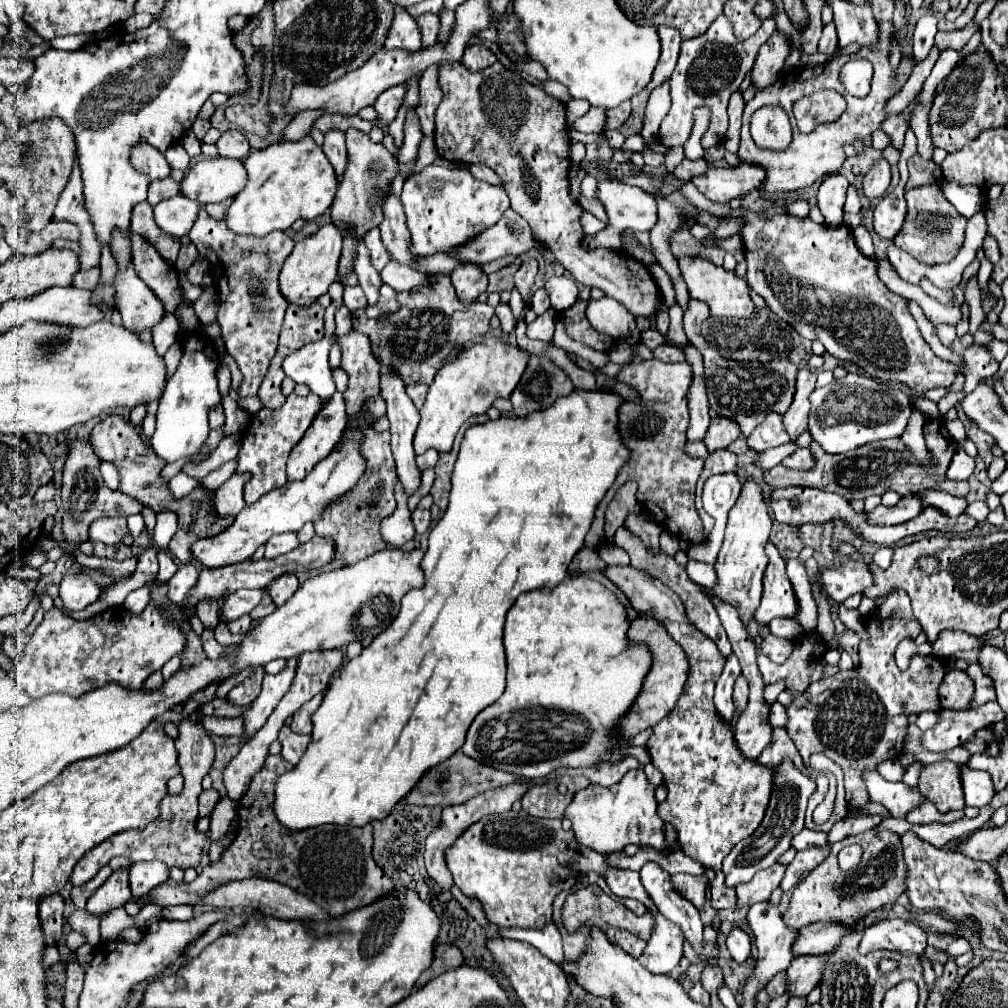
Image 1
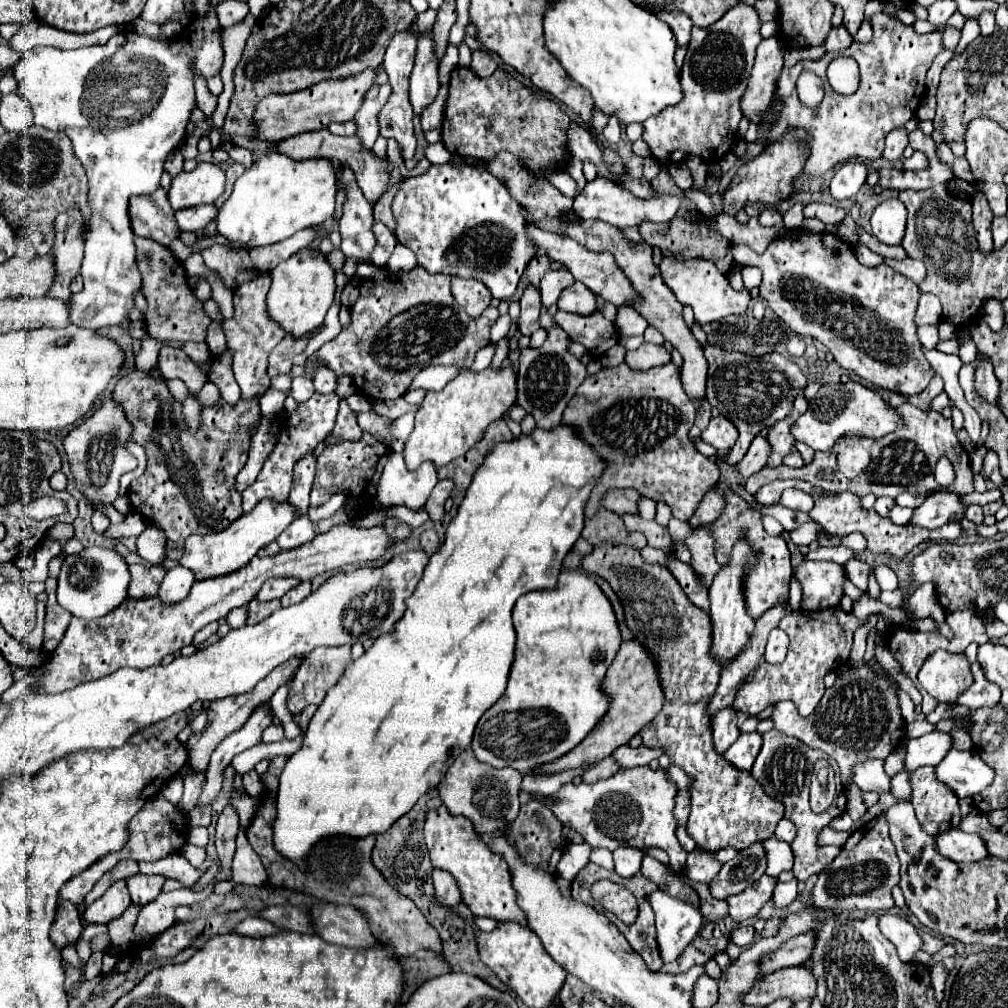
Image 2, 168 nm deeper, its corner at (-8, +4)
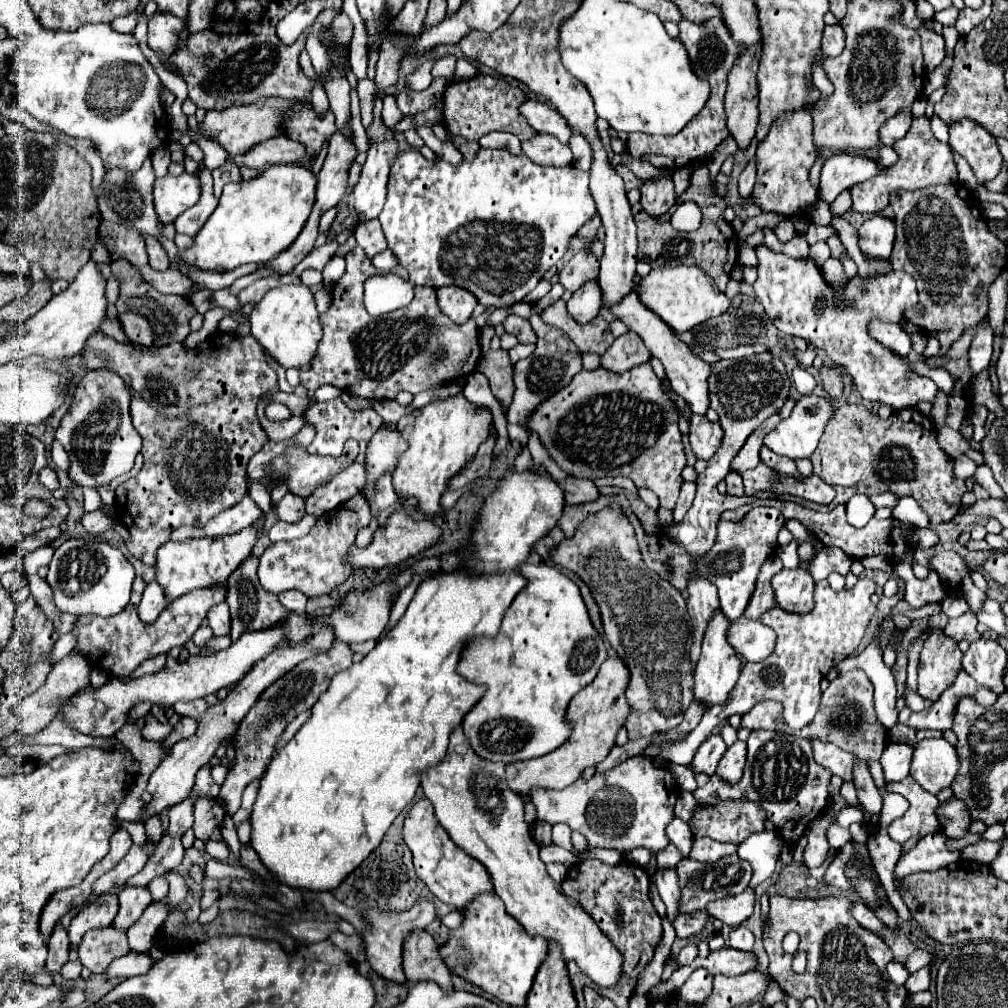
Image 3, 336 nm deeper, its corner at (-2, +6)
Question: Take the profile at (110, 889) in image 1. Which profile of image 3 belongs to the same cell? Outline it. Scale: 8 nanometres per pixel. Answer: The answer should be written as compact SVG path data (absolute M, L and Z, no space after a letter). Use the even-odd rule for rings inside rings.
M113 893L99 895L97 899L89 901L73 919L69 925L69 941L71 945L79 945L81 937L95 927L107 927L113 923L119 909L119 899L113 897Z

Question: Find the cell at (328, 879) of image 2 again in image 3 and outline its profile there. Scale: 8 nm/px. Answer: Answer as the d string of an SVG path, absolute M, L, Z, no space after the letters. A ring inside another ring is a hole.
M413 929L403 945L403 971L409 981L437 981L443 989L453 989L451 973L439 955L439 943L425 931Z

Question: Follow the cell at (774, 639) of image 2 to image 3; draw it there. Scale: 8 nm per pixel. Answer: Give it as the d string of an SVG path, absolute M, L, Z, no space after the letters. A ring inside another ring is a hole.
M741 617L741 621L733 621L733 629L729 629L729 641L737 645L741 657L759 663L775 651L777 635L761 621L745 621L745 617Z

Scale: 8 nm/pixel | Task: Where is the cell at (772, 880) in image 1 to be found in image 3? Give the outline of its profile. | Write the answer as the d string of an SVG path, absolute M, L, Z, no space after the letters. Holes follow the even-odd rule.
M749 887L749 889L745 889L745 891L739 893L739 895L711 901L711 903L705 907L705 911L707 911L711 917L723 921L725 925L737 927L737 925L741 925L743 921L747 921L747 919L751 917L753 907L755 907L755 899L757 899L755 889Z

